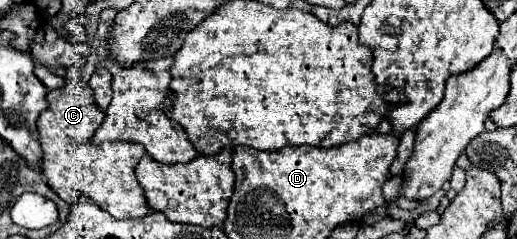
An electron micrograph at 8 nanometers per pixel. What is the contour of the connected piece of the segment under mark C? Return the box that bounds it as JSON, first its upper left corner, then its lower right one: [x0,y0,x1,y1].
[37,79,149,219]

